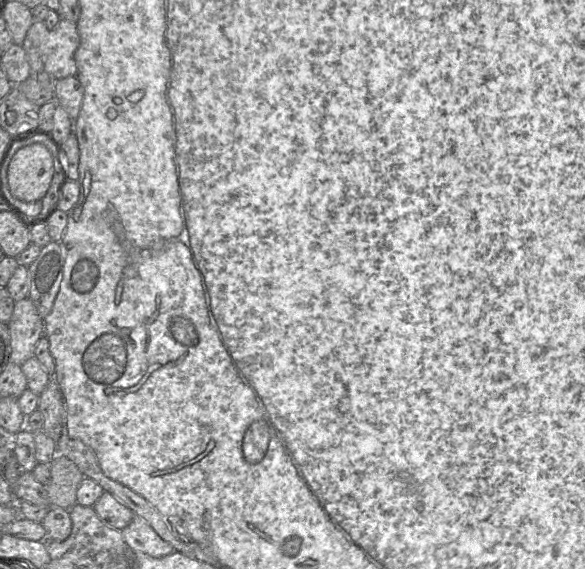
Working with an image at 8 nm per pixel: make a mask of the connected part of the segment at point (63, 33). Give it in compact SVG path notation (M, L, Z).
M61 18L58 25L49 30L43 21L33 21L22 44L31 69L31 75L47 72L57 80L77 75L74 54L79 46L79 34L75 22Z

